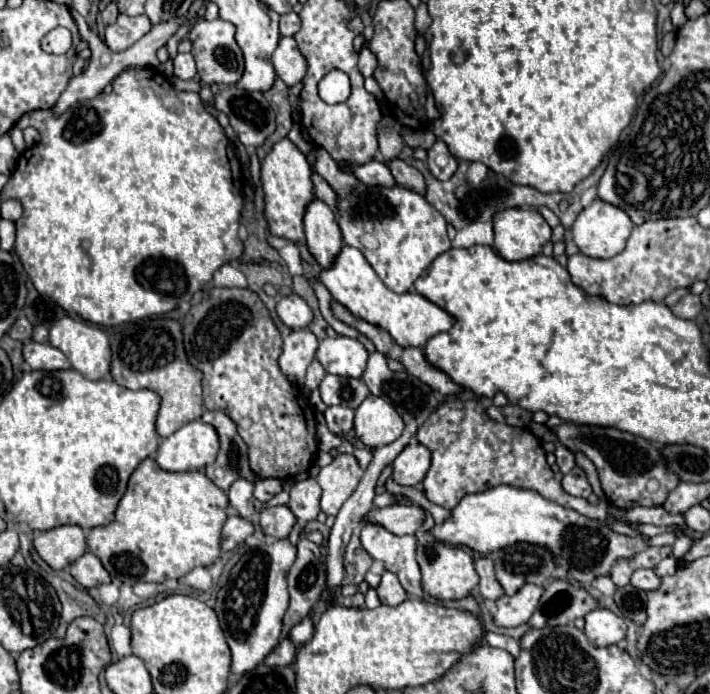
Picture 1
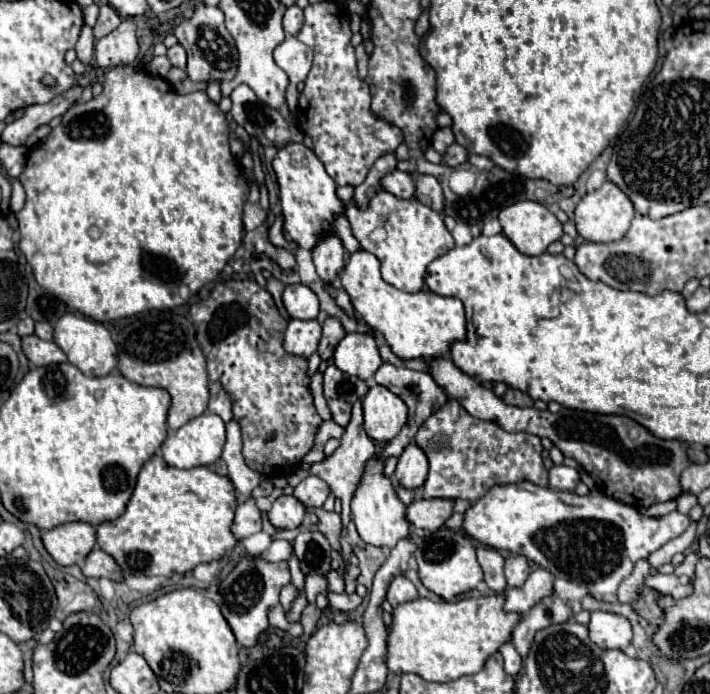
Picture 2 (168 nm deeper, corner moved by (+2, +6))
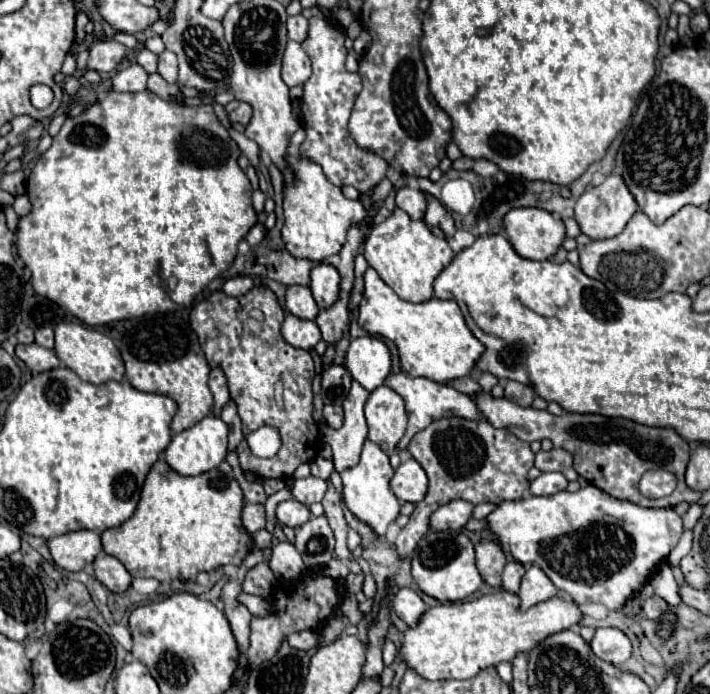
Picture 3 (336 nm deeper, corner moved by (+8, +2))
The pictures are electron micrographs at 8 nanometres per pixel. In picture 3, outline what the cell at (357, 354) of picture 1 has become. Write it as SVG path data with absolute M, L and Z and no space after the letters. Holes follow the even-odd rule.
M364 336L350 342L344 366L368 392L376 390L392 374L388 344L378 336Z

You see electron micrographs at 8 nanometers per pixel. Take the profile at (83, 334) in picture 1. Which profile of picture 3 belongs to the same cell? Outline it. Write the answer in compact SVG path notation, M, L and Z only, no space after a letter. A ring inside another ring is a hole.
M60 322L54 328L56 334L56 356L58 360L74 370L82 380L92 382L92 384L104 384L110 380L124 380L124 362L120 356L120 350L112 342L110 336L88 328L84 324L74 324L74 322Z

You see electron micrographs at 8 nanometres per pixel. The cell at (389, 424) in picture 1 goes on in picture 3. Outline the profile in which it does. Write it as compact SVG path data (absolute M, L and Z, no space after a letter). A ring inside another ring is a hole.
M390 386L376 388L366 406L366 420L370 426L368 440L378 444L384 452L394 452L406 432L404 400Z

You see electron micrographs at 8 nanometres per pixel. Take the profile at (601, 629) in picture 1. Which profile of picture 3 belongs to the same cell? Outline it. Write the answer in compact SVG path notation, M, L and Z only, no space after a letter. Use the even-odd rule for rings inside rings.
M598 628L592 642L592 652L610 664L622 664L632 656L632 644L624 632L618 628Z

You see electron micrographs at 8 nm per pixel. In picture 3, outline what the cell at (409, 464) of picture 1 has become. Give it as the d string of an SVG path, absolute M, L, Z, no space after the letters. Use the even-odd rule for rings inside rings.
M410 458L400 464L394 478L390 480L390 486L398 500L418 504L420 500L424 500L424 494L428 490L428 478L422 466L414 458Z

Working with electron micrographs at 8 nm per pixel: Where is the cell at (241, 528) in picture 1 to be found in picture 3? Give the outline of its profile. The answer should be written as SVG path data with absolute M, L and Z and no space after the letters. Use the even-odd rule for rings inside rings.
M244 504L244 512L242 512L242 522L244 528L254 534L258 530L262 530L266 526L266 514L264 514L264 504Z

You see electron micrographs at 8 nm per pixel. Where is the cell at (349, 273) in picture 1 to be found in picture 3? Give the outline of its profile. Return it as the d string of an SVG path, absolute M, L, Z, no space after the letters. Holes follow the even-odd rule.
M368 268L364 274L366 290L360 302L358 324L372 336L392 340L398 346L402 370L410 376L422 376L432 382L450 382L470 376L484 354L484 344L476 340L464 322L460 306L454 300L432 298L422 304L402 300L378 274Z

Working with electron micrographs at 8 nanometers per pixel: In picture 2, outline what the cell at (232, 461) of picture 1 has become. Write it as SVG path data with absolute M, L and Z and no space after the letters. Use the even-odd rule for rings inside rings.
M212 382L208 388L210 388L208 412L210 412L210 414L218 414L224 422L230 422L230 420L232 420L232 406L230 406L230 400L228 400L226 392L224 392L222 386L216 384L216 382Z

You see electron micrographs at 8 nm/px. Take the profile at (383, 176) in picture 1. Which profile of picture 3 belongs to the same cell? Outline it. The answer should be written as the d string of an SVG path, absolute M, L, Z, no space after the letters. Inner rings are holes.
M400 188L396 192L396 204L398 208L402 208L410 218L416 220L424 220L424 210L426 210L426 194L420 190L412 190L412 188Z

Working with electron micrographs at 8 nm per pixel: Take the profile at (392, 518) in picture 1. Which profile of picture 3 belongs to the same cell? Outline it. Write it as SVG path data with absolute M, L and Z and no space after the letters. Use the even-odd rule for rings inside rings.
M452 500L450 504L440 506L432 518L430 518L430 526L434 530L460 530L466 526L466 522L472 518L472 510L474 504L466 502L466 500Z

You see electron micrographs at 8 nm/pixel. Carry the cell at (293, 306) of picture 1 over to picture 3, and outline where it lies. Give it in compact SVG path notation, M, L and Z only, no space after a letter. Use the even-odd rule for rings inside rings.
M290 286L286 292L286 308L304 320L314 320L318 316L318 306L308 286Z

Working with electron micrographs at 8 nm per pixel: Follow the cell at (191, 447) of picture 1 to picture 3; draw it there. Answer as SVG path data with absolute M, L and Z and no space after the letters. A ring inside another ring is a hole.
M206 416L204 420L200 420L196 426L176 434L170 442L170 446L166 448L166 460L168 464L184 476L198 476L204 474L212 468L216 468L228 454L228 426L216 418L216 416Z

